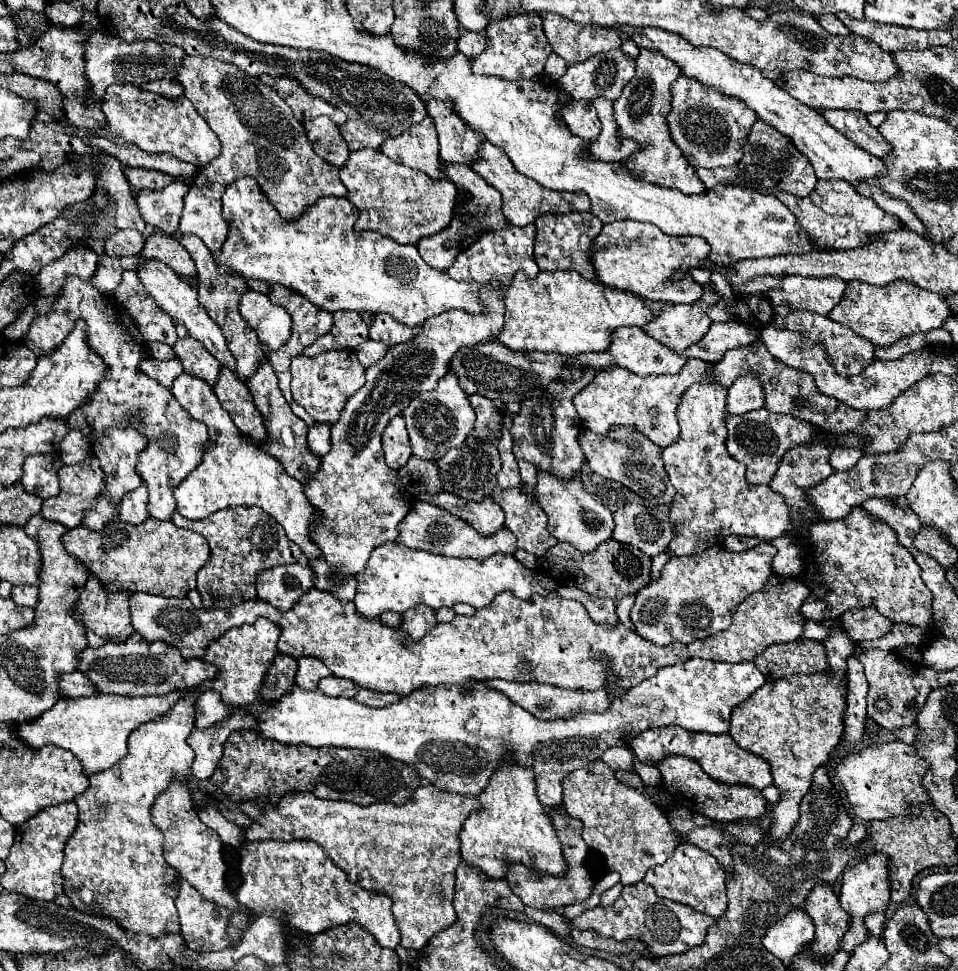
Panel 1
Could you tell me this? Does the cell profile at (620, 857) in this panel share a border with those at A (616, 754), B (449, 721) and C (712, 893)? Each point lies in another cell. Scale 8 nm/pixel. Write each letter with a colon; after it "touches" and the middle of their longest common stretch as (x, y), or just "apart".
A: touches (608, 766)
B: touches (571, 773)
C: touches (660, 864)

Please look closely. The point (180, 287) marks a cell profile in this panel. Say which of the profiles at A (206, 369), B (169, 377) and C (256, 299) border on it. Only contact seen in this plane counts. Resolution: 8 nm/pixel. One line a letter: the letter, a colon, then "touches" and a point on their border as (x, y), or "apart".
A: touches (205, 349)
B: apart
C: apart

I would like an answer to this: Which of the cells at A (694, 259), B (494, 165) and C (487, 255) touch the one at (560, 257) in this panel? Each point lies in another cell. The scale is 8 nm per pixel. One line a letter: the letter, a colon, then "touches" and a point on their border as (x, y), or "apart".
A: touches (593, 252)
B: touches (560, 215)
C: touches (533, 247)

